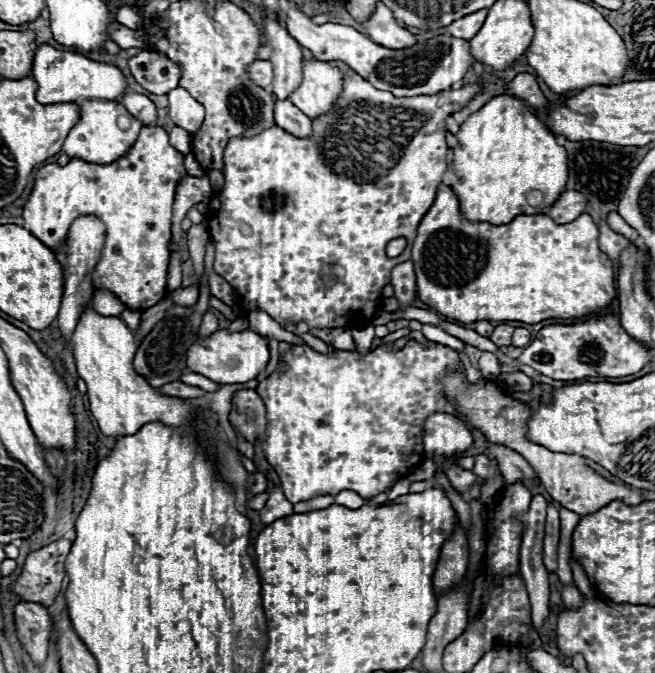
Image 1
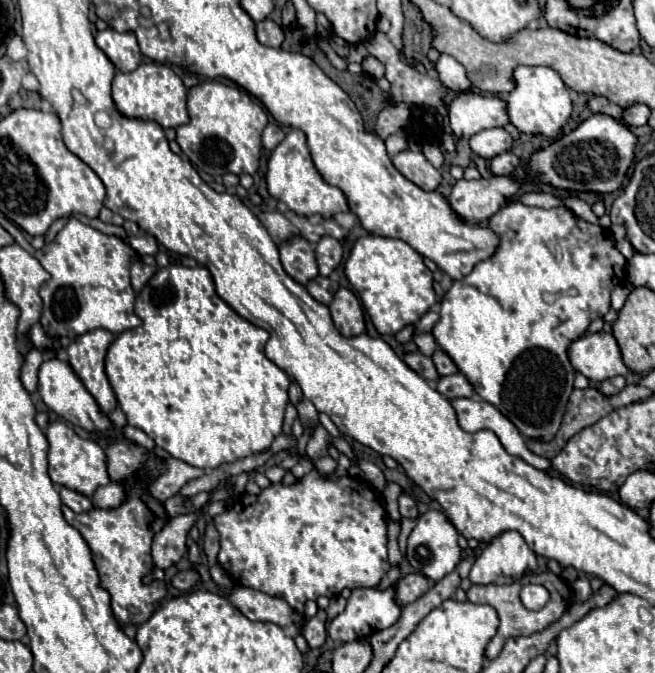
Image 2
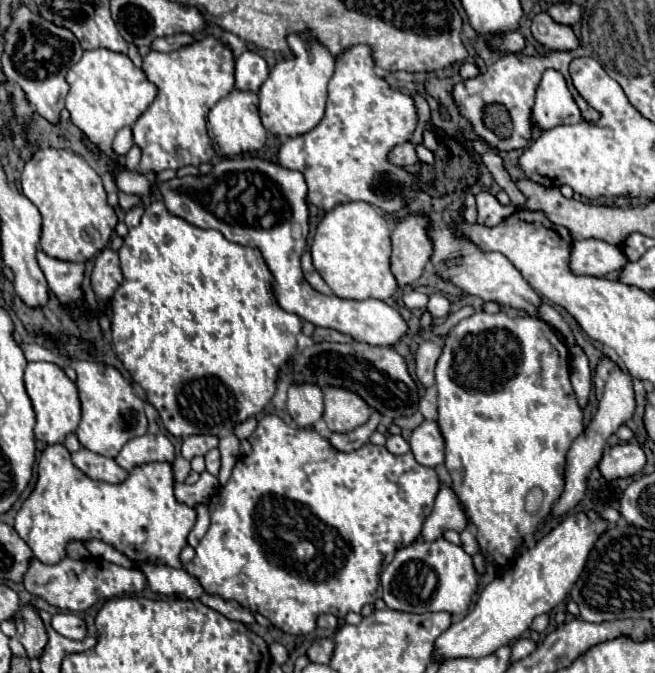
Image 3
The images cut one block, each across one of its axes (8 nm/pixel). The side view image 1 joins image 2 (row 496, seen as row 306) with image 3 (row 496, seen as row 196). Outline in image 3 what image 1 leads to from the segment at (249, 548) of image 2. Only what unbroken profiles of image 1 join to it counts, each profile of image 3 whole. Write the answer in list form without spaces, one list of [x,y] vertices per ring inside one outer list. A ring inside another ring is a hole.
[[[268,414],[258,422],[258,428],[254,430],[254,436],[248,438],[248,442],[252,446],[252,452],[236,462],[232,476],[226,482],[226,502],[224,502],[224,486],[218,488],[218,492],[210,498],[208,510],[210,510],[212,524],[210,524],[206,536],[202,538],[202,542],[196,546],[196,556],[192,558],[192,562],[188,562],[184,566],[184,570],[200,582],[200,586],[204,588],[206,594],[220,596],[222,600],[236,600],[240,606],[268,618],[282,632],[296,634],[296,636],[310,634],[316,628],[316,620],[320,614],[334,614],[336,618],[344,618],[348,612],[360,612],[364,604],[374,602],[374,592],[380,584],[382,560],[388,554],[388,550],[398,550],[398,548],[412,544],[422,532],[422,524],[432,510],[436,492],[440,490],[440,480],[438,480],[436,472],[428,466],[418,464],[416,458],[412,456],[412,452],[394,456],[386,450],[386,446],[376,446],[372,442],[364,444],[362,448],[358,448],[354,452],[340,452],[324,436],[320,436],[314,428],[290,426],[274,414]]]

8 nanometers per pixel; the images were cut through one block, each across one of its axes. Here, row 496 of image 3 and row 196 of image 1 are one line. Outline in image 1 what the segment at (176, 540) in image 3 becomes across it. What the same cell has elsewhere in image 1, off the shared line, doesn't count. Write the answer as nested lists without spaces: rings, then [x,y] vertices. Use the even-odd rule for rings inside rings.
[[[142,128],[136,144],[116,162],[112,164],[90,164],[78,158],[72,158],[66,166],[48,164],[36,172],[34,188],[22,208],[22,218],[26,220],[26,228],[42,240],[48,248],[62,248],[68,240],[68,230],[72,222],[80,216],[96,216],[106,226],[106,240],[100,254],[98,264],[92,272],[94,290],[110,290],[116,298],[130,310],[148,310],[156,306],[168,292],[166,274],[170,262],[170,218],[172,204],[176,196],[176,188],[186,174],[184,170],[184,154],[168,144],[168,132],[164,128]]]

